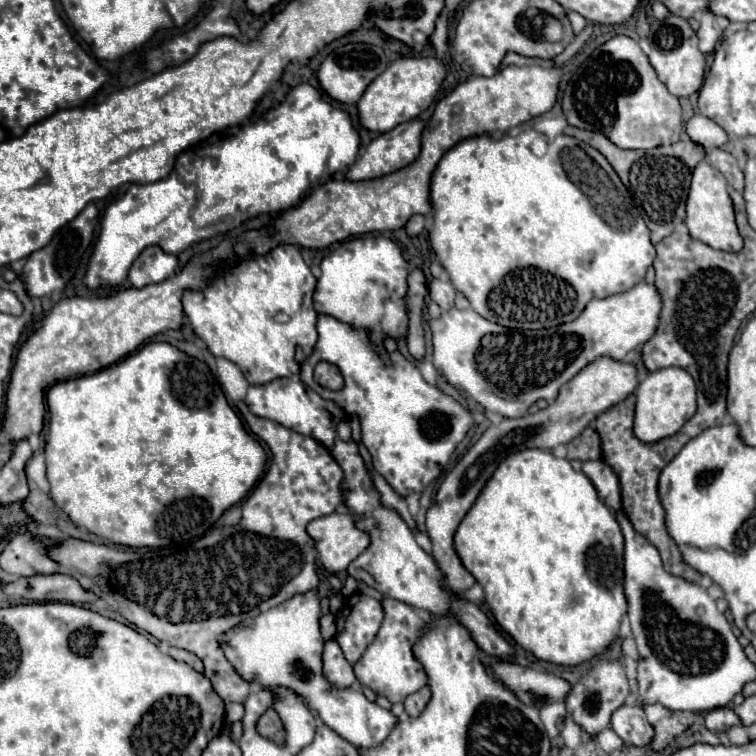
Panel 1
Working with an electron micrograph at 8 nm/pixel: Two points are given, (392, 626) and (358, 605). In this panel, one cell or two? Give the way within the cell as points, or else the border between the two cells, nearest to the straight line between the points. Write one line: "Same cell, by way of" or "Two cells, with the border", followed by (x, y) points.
Two cells, with the border (353, 665), (360, 660), (368, 646), (374, 641), (383, 619), (385, 619), (381, 602)

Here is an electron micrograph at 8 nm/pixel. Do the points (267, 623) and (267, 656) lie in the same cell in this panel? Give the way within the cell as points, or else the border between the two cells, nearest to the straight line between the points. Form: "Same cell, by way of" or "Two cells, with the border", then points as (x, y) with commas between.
Same cell, by way of (267, 640)

